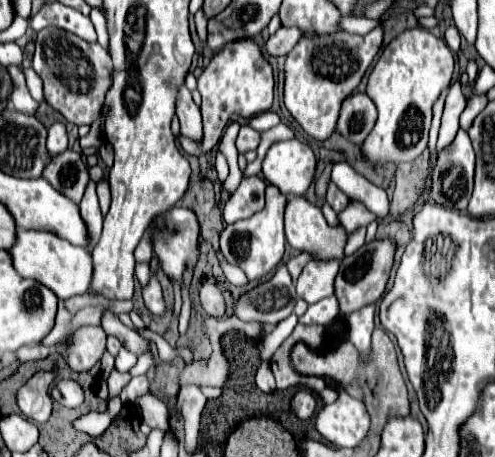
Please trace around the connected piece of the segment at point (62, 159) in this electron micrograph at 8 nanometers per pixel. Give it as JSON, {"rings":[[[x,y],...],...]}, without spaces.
{"rings":[[[73,149],[53,155],[51,161],[43,169],[43,177],[53,185],[53,189],[73,199],[75,203],[81,201],[85,185],[89,181],[87,165],[83,165],[81,153]]]}

